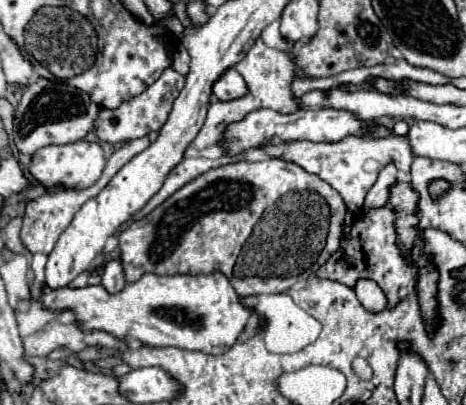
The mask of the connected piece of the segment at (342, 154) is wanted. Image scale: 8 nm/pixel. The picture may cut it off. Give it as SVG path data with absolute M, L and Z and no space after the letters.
M389 136L389 138L343 138L343 142L267 142L261 146L265 154L271 158L281 158L285 162L295 162L309 174L317 174L321 180L325 180L331 188L339 192L349 212L357 212L363 206L363 200L371 186L375 184L379 172L387 162L395 162L397 170L409 174L411 162L415 154L411 154L411 142L407 142L405 136Z

